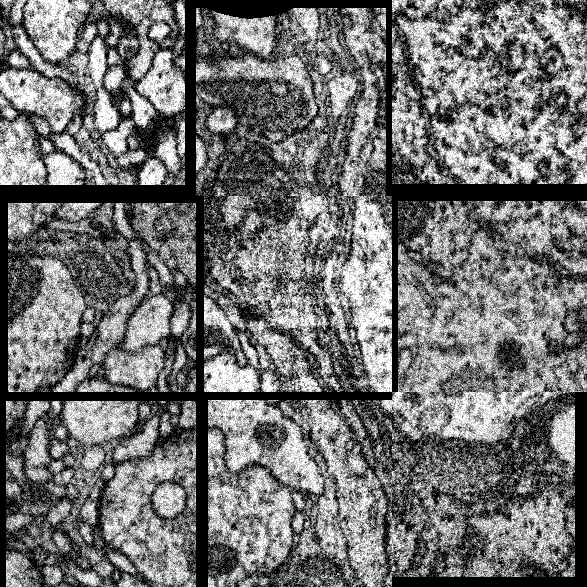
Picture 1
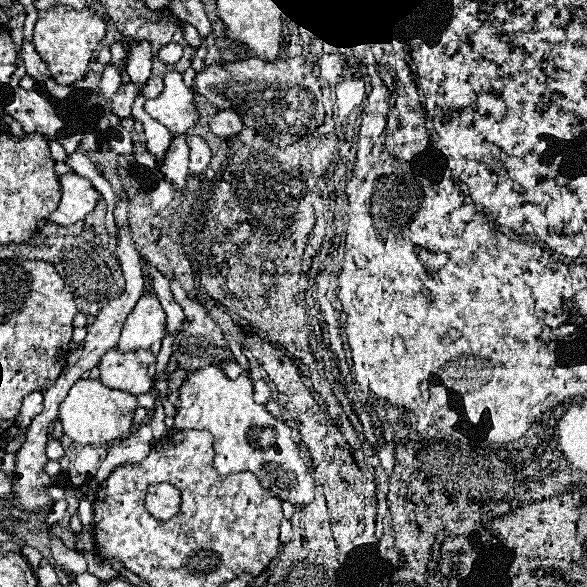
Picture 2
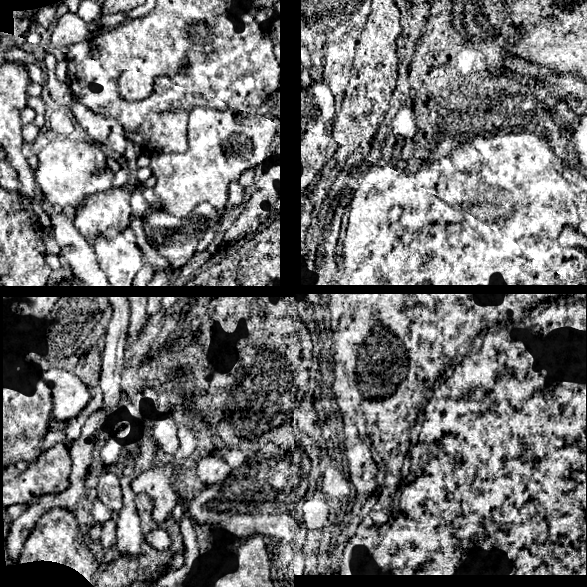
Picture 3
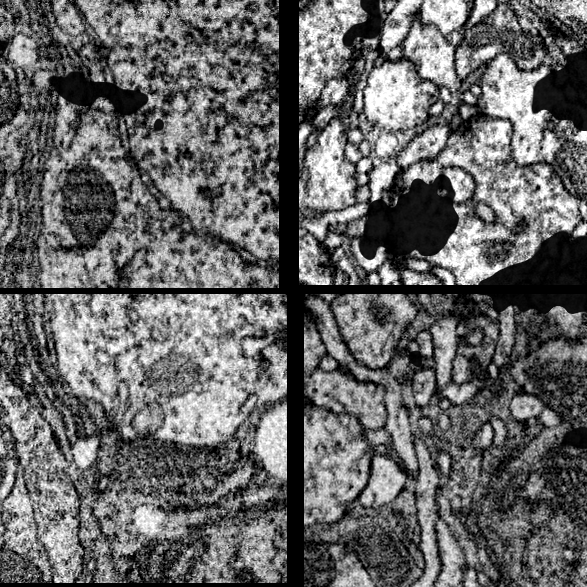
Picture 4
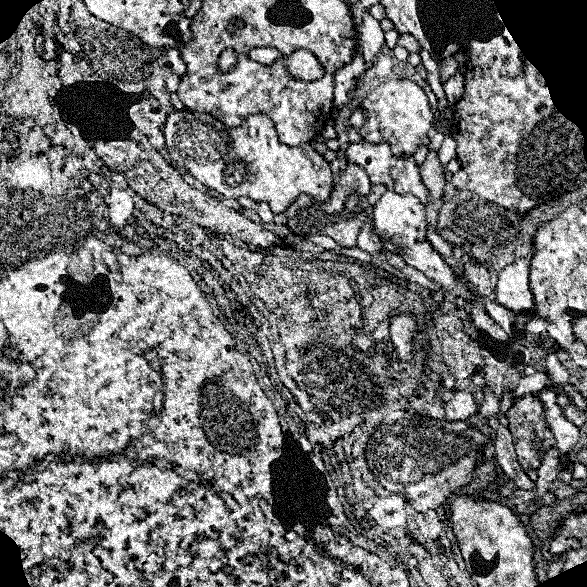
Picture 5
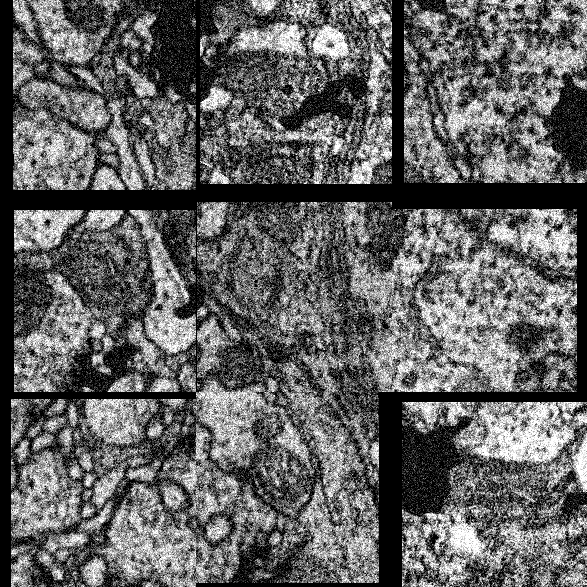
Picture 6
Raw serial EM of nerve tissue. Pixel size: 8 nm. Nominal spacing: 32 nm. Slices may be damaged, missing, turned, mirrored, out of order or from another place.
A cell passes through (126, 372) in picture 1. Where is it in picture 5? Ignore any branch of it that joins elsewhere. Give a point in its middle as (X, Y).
(400, 174)

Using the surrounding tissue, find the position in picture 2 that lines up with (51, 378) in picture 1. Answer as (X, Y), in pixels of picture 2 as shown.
(43, 382)

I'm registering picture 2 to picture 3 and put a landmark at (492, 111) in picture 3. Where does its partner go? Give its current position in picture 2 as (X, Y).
(473, 463)

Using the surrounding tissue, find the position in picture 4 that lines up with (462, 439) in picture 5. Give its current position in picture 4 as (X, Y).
(538, 378)

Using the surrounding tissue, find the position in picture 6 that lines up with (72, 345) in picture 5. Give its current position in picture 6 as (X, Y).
(476, 364)

